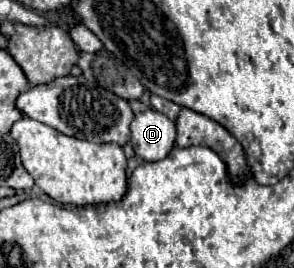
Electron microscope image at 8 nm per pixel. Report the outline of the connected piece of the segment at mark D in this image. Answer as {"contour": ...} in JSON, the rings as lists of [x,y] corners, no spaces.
{"contour":[[[160,111],[138,113],[130,125],[130,141],[144,161],[164,159],[176,141],[176,125]]]}

